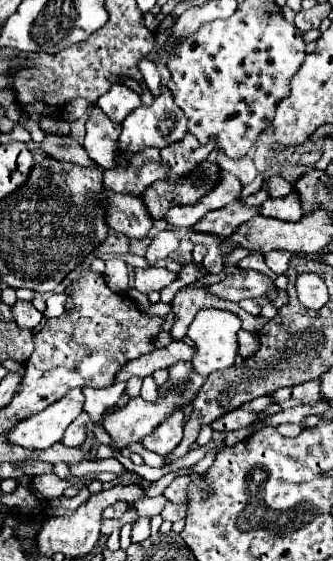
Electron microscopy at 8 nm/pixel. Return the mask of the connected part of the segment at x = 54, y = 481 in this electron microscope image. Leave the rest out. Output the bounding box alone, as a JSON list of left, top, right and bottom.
[32,473,84,499]

